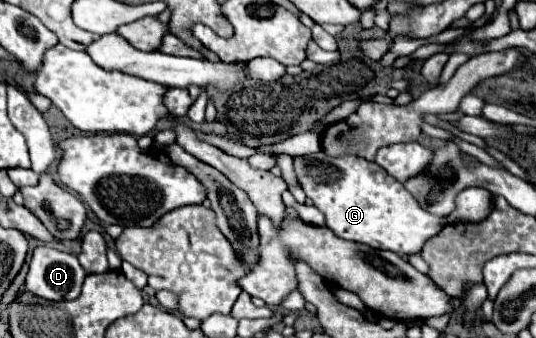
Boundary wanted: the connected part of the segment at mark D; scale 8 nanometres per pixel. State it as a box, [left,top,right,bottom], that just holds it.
[26,245,86,301]

